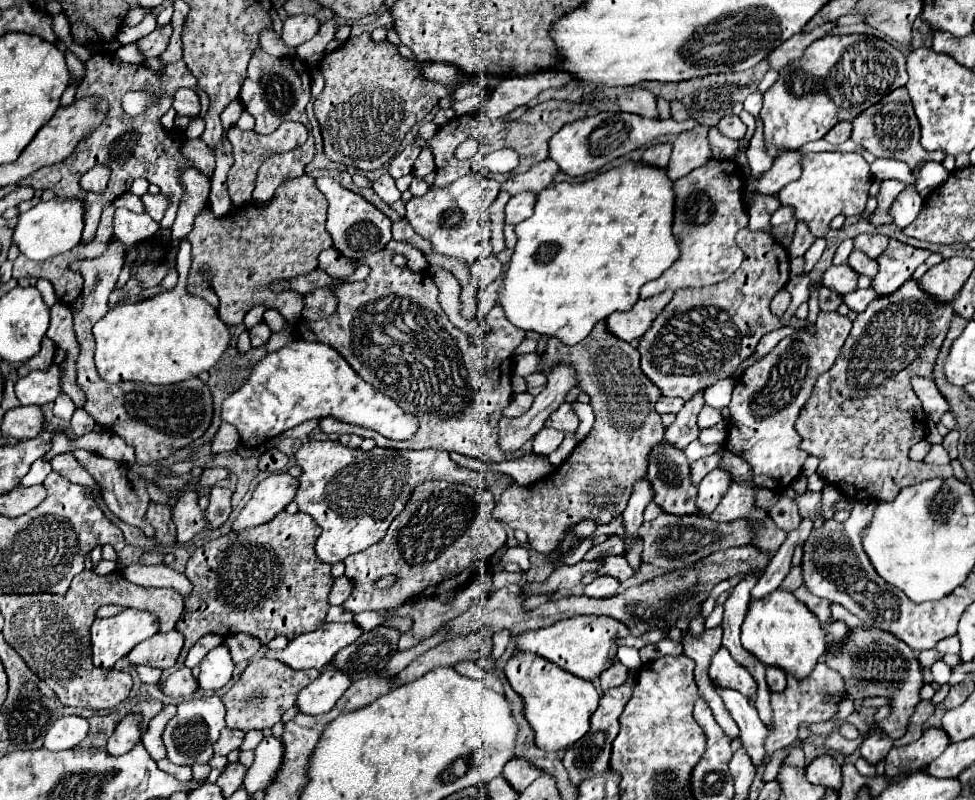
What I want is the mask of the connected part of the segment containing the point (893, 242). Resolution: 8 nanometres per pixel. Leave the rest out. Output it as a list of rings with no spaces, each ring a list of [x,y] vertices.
[[[889,239],[887,249],[879,255],[879,273],[873,277],[871,287],[879,295],[889,295],[897,291],[907,279],[911,279],[911,273],[931,255],[927,249],[917,249],[907,243],[901,243],[897,239]]]

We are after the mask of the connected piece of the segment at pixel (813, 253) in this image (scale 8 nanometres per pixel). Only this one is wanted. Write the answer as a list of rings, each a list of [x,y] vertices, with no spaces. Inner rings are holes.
[[[816,238],[813,245],[804,255],[804,259],[805,259],[805,273],[804,274],[809,274],[809,271],[813,269],[815,263],[817,263],[817,261],[821,258],[825,247],[826,247],[826,239]]]

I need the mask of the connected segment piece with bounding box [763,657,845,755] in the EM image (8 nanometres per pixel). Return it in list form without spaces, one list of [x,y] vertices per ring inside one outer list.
[[[825,657],[819,659],[817,667],[811,671],[811,677],[805,677],[803,681],[795,681],[795,677],[789,677],[787,689],[781,693],[771,693],[771,709],[773,709],[773,723],[771,729],[767,729],[765,737],[765,749],[769,755],[773,755],[783,745],[789,745],[797,739],[797,731],[801,723],[824,722],[839,711],[839,703],[845,697],[845,681],[835,673],[835,669],[829,669],[825,663]]]

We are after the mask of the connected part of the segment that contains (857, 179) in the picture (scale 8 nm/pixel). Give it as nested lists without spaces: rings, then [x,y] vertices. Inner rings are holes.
[[[823,151],[807,153],[803,157],[803,173],[797,181],[785,185],[779,191],[779,201],[783,205],[793,205],[795,219],[805,221],[815,237],[825,237],[829,223],[835,215],[861,215],[871,187],[869,163],[859,153],[843,151]]]

